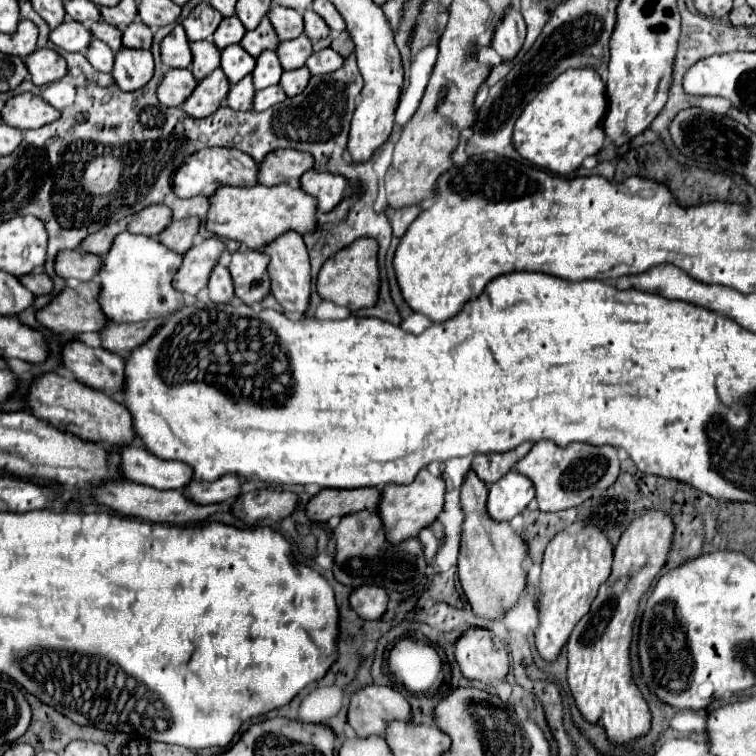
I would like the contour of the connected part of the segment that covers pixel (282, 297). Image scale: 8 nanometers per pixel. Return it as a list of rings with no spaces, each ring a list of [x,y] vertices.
[[[285,233],[283,237],[279,237],[279,241],[275,241],[275,245],[267,245],[267,249],[263,251],[267,251],[267,255],[271,257],[271,289],[283,311],[305,313],[311,301],[311,265],[303,237],[299,237],[299,233]]]

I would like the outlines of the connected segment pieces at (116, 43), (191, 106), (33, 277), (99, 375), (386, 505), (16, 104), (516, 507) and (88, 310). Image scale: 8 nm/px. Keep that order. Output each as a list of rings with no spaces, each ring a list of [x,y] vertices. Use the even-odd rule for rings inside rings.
[[[105,21],[93,23],[91,33],[93,33],[93,37],[105,41],[113,51],[121,51],[123,49],[123,45],[121,45],[121,31],[115,29],[115,27],[111,27],[111,25],[107,25]]]
[[[215,69],[209,77],[205,77],[191,97],[183,103],[183,111],[191,117],[207,117],[221,107],[221,101],[229,93],[229,81],[221,69]]]
[[[41,271],[39,275],[37,273],[29,273],[27,277],[21,277],[21,283],[27,289],[31,289],[35,295],[49,295],[49,293],[53,293],[53,281],[51,281],[51,277],[45,271]]]
[[[81,341],[63,347],[63,363],[77,381],[87,387],[121,393],[125,383],[125,357],[115,355],[103,347],[87,347]]]
[[[421,469],[411,485],[387,485],[379,503],[379,515],[383,519],[387,539],[405,541],[409,537],[415,537],[421,529],[429,527],[443,511],[443,495],[445,481],[441,477],[431,475],[427,469]]]
[[[21,93],[9,99],[1,111],[1,119],[21,131],[39,129],[61,117],[61,111],[51,107],[43,97],[33,93]]]
[[[511,469],[505,477],[489,487],[487,511],[495,521],[511,521],[535,497],[535,487],[529,477]]]
[[[91,279],[87,283],[79,283],[77,289],[67,287],[57,299],[37,313],[37,319],[55,333],[85,333],[105,329],[109,323],[99,305],[101,283],[99,279]]]

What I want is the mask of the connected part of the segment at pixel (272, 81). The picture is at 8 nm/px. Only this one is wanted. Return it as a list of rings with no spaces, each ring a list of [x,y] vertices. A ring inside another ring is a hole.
[[[263,53],[263,57],[257,57],[257,67],[253,71],[255,89],[261,91],[265,87],[277,85],[281,79],[281,73],[283,69],[281,69],[277,53]]]

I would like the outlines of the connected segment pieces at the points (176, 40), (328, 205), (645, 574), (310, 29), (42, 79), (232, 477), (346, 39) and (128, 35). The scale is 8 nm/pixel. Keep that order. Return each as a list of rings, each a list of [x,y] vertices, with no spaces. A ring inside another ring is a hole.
[[[177,25],[161,43],[161,57],[167,67],[179,67],[185,69],[191,65],[193,55],[189,47],[189,39],[185,35],[183,25]]]
[[[307,171],[301,177],[301,189],[305,193],[311,193],[313,197],[317,197],[319,211],[323,211],[323,213],[333,211],[345,199],[345,189],[347,187],[351,187],[351,183],[343,175]]]
[[[647,509],[635,517],[615,545],[615,561],[609,579],[599,587],[591,611],[575,625],[569,637],[567,679],[575,705],[589,723],[603,723],[613,743],[633,741],[649,731],[651,713],[631,669],[631,641],[641,597],[651,587],[657,573],[665,567],[675,525],[663,511]]]
[[[307,9],[303,13],[303,17],[305,17],[305,35],[311,41],[319,41],[319,39],[329,35],[329,25],[313,9]]]
[[[37,49],[25,59],[25,65],[31,73],[31,81],[41,87],[53,81],[59,81],[67,75],[65,59],[53,49]]]
[[[229,473],[227,477],[219,477],[219,481],[193,481],[187,487],[187,495],[201,505],[225,503],[241,493],[239,475]]]
[[[343,31],[337,39],[333,39],[331,49],[333,49],[333,51],[337,51],[339,55],[343,55],[343,57],[349,57],[349,55],[355,51],[355,43],[353,43],[353,39],[349,37],[349,33],[347,33],[347,31]]]
[[[135,21],[135,25],[129,25],[123,31],[123,45],[127,49],[151,49],[153,43],[153,31],[147,29],[141,21]]]

